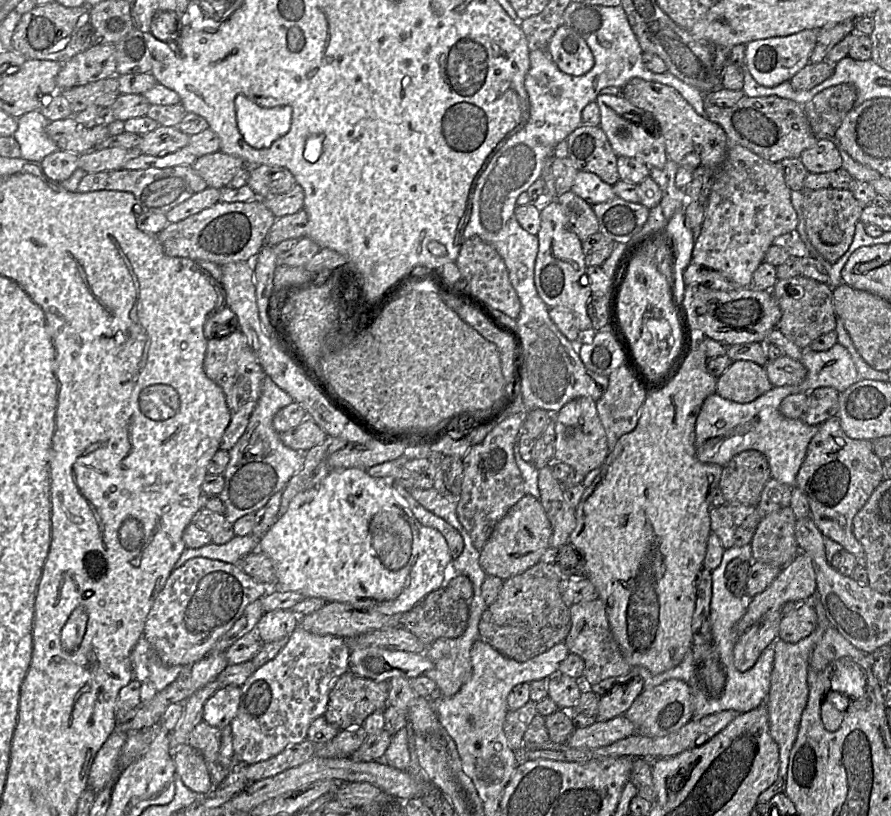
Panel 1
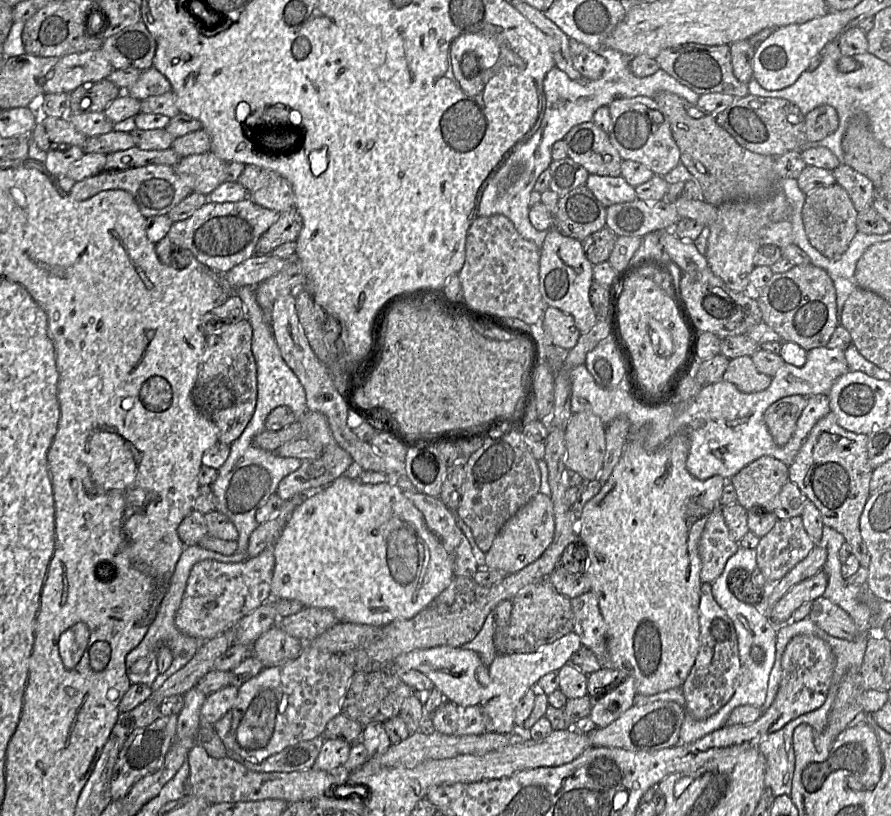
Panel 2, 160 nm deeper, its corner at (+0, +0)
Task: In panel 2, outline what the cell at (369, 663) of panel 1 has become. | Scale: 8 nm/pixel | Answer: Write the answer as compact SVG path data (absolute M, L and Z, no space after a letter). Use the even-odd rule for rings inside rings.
M450 646L413 650L395 658L389 670L398 667L422 672L433 682L445 700L460 706L483 705L498 695L497 684L491 679L488 666L472 650Z

